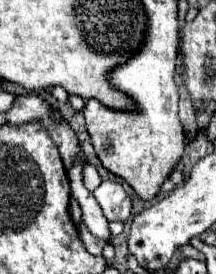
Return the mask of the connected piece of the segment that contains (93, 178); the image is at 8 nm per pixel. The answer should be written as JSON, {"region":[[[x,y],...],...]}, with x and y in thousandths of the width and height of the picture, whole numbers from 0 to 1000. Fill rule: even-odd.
{"region":[[[398,599],[398,606],[389,606],[380,642],[389,642],[389,679],[398,679],[417,701],[435,701],[435,693],[463,679],[463,664],[472,664],[463,635],[444,628],[444,613],[435,613],[426,599]]]}

